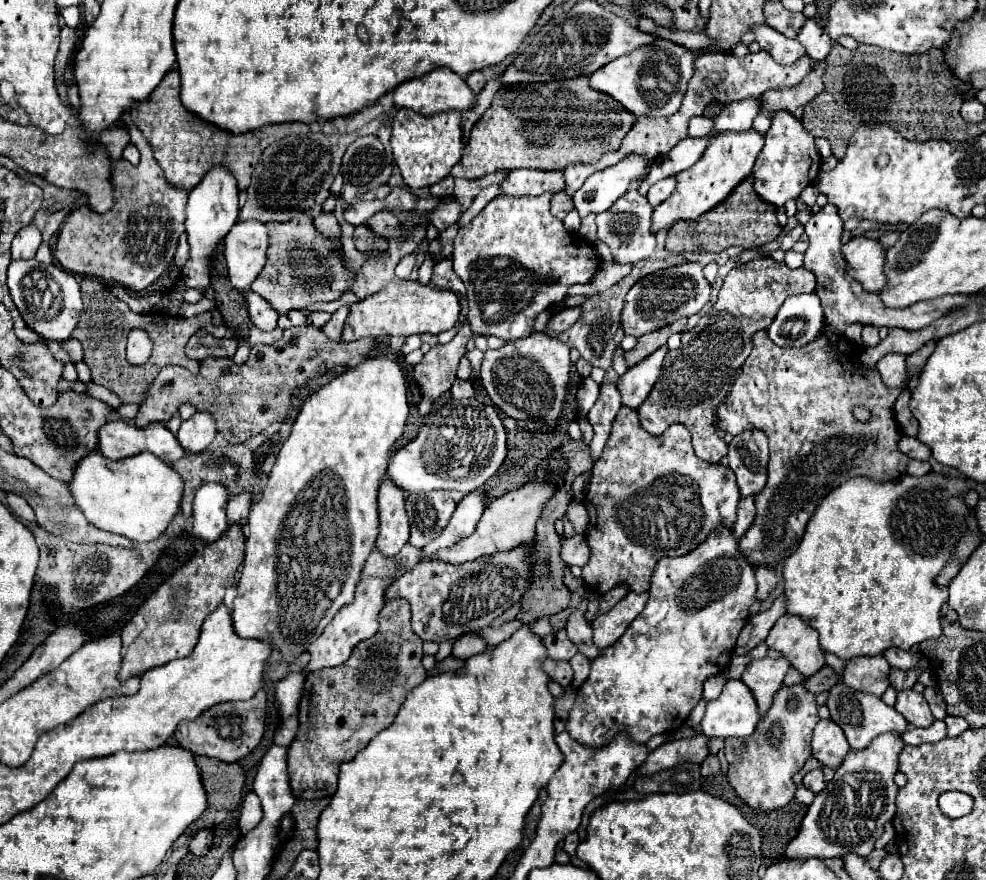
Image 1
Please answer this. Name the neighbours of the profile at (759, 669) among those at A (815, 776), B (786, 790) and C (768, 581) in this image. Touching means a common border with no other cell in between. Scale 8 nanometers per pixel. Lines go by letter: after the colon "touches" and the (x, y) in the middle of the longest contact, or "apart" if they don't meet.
A: apart
B: touches (772, 699)
C: apart

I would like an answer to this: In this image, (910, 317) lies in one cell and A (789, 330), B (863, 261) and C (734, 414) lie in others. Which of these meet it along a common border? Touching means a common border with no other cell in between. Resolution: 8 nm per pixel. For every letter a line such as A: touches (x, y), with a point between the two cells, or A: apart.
A: touches (823, 312)
B: touches (853, 277)
C: touches (832, 327)

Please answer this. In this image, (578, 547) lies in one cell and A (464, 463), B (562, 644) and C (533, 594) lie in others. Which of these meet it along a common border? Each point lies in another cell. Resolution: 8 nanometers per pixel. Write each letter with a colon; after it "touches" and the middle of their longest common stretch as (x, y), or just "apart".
A: apart
B: apart
C: touches (560, 555)

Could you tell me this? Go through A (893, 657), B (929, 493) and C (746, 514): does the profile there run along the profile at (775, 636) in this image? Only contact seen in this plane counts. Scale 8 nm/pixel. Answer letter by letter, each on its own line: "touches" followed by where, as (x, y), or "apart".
A: apart
B: touches (808, 626)
C: apart

